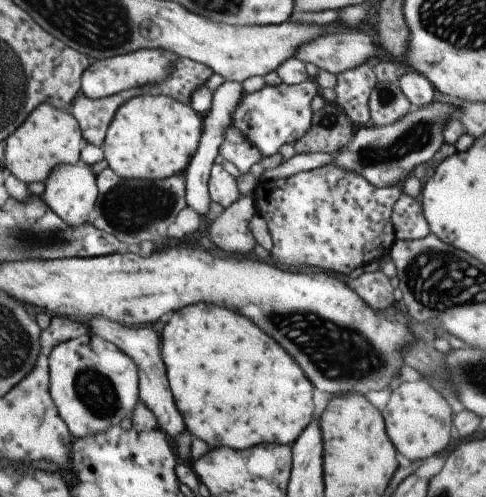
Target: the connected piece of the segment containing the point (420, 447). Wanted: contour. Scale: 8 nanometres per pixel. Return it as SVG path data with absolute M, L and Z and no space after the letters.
M409 376L390 394L380 411L384 420L385 432L393 442L395 450L410 461L423 460L437 455L451 444L452 414L445 397L437 392L423 377Z

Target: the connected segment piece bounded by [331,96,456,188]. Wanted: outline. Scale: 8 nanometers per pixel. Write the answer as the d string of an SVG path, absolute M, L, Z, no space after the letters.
M438 96L428 105L411 108L405 116L393 124L385 126L367 124L356 127L350 142L343 150L339 150L339 156L331 163L360 174L374 187L400 186L414 166L421 162L426 163L439 150L439 146L443 143L444 124L447 119L455 116L456 109Z

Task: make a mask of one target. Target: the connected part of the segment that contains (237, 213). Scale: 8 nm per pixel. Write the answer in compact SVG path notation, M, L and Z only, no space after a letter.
M240 196L211 221L207 228L209 240L223 252L247 254L255 243L247 228L253 214L255 212L252 197Z

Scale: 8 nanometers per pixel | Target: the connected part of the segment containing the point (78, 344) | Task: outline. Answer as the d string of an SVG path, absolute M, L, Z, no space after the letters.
M85 332L85 334L66 340L65 342L55 345L48 356L48 391L55 405L58 415L61 420L67 424L71 436L79 438L79 436L85 436L91 433L101 432L103 429L109 428L111 425L118 425L121 422L121 418L125 416L130 418L130 414L136 405L138 400L138 376L137 369L134 361L132 361L126 354L123 354L122 350L119 350L114 344L103 342L97 336L91 334L91 332Z

